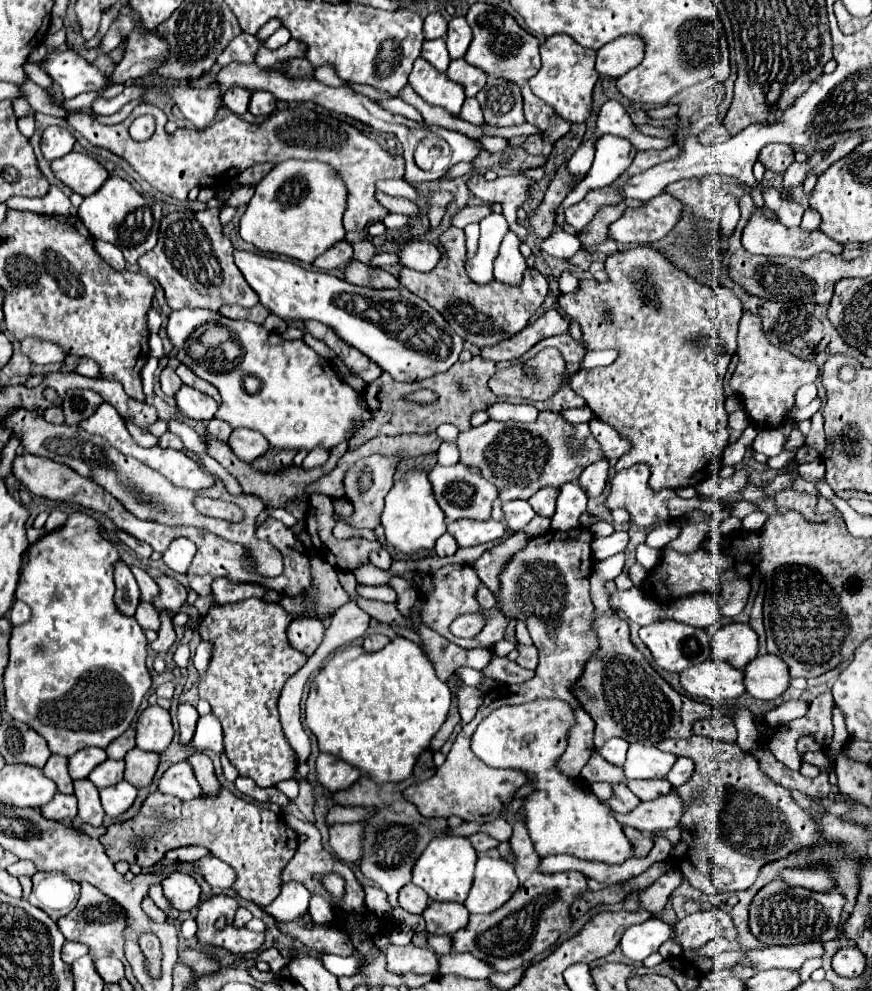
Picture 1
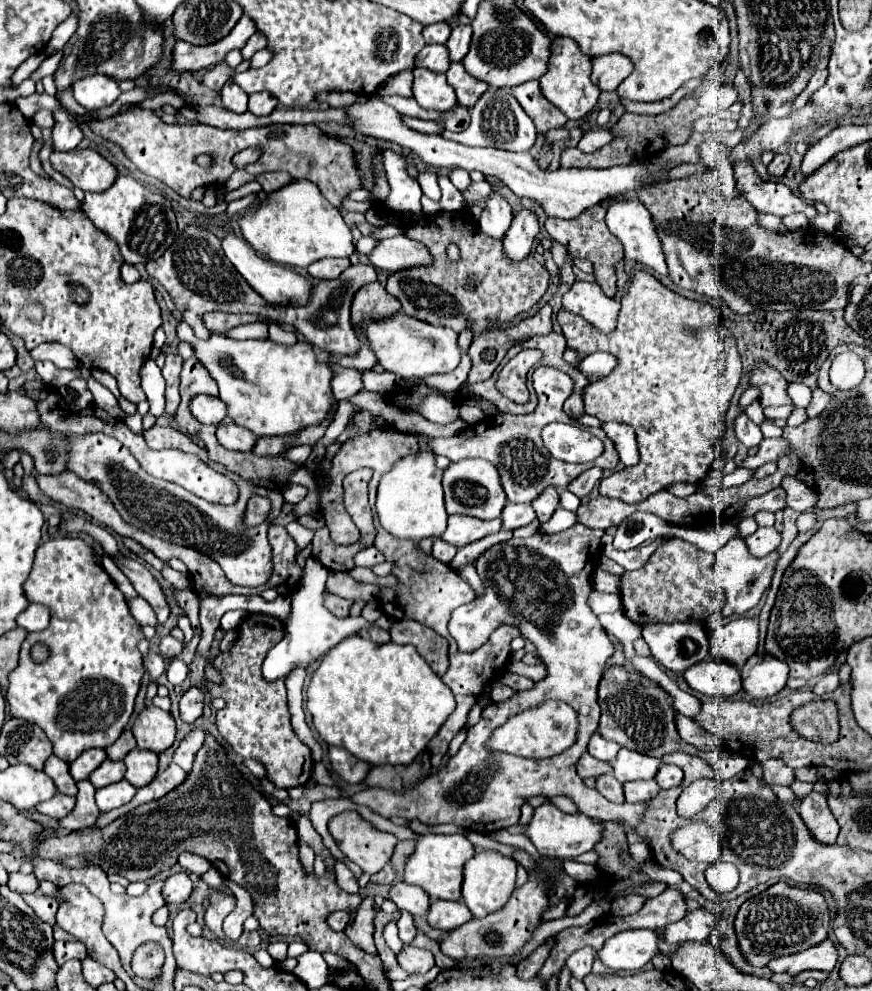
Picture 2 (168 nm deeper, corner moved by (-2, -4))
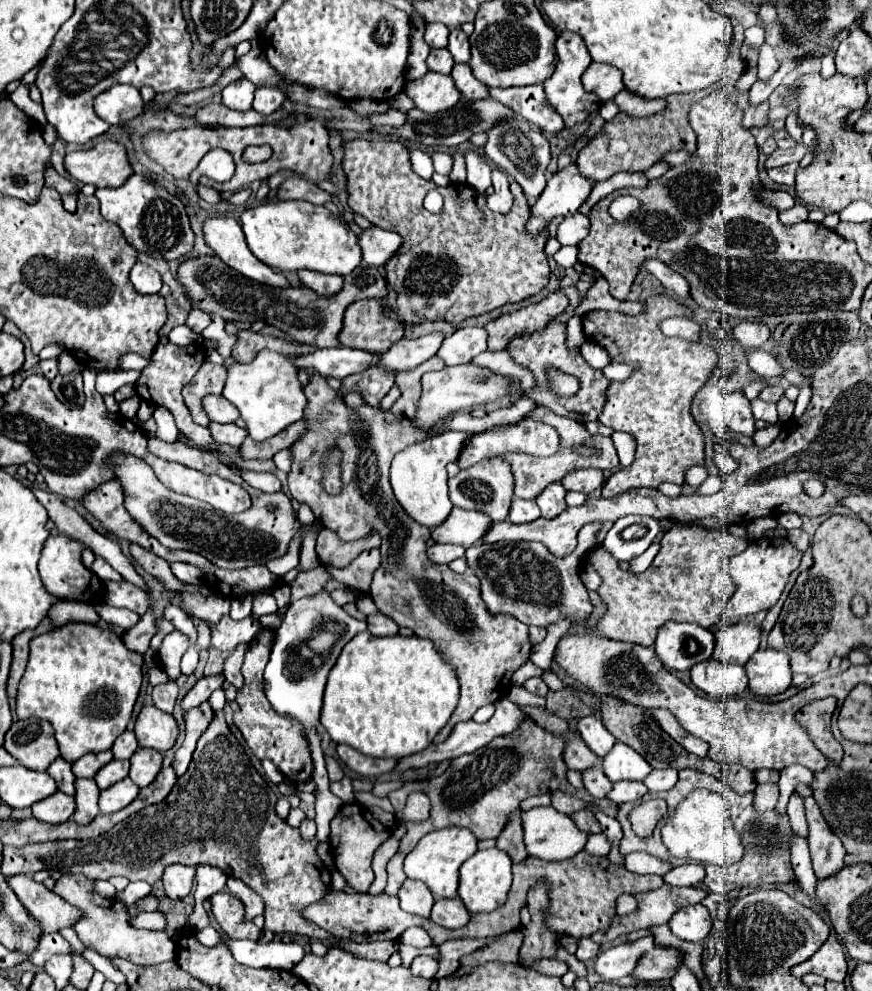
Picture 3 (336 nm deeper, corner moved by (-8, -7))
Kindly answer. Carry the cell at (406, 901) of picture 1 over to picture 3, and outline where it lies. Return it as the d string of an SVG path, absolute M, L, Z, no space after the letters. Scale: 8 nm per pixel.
M407 879L399 889L399 901L407 913L413 913L419 917L429 917L435 899L425 883Z

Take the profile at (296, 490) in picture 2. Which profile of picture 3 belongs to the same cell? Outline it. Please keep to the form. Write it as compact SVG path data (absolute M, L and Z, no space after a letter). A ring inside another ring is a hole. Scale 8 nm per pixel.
M321 375L311 377L305 395L309 399L305 407L309 427L305 437L291 447L293 465L287 475L291 497L309 505L315 517L343 541L360 539L371 527L381 533L383 541L379 551L383 563L373 575L369 595L373 595L377 609L383 615L389 615L399 627L409 627L415 635L433 641L443 661L453 667L461 685L461 697L451 719L433 739L433 743L443 743L459 721L469 721L479 707L495 703L509 693L511 675L529 657L531 645L527 627L511 615L491 617L485 611L481 585L471 569L465 575L457 575L447 565L433 565L427 557L427 539L431 537L431 531L409 519L393 497L389 487L389 465L393 455L417 441L425 441L427 431L417 431L407 417L395 417L369 405L363 405L355 413L349 411ZM335 443L341 447L343 489L339 495L331 495L323 489L321 465Z

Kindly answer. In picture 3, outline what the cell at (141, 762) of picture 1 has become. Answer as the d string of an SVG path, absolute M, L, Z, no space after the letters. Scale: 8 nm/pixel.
M139 747L139 749L133 753L129 777L133 779L133 783L135 783L137 787L151 785L153 779L157 777L157 773L161 771L161 761L163 761L163 755L161 755L159 751Z

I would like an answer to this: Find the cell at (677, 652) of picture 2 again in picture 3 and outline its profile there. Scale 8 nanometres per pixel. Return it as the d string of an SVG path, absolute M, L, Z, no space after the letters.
M675 621L665 623L655 641L659 661L675 671L689 671L693 665L711 659L713 647L715 637L709 629Z

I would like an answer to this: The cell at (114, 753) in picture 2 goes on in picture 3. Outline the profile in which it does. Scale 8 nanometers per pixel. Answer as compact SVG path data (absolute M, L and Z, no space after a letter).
M125 731L125 733L121 733L121 735L115 739L111 751L113 751L115 759L131 759L131 755L137 751L137 747L139 747L139 745L137 745L135 733L133 733L133 731Z

